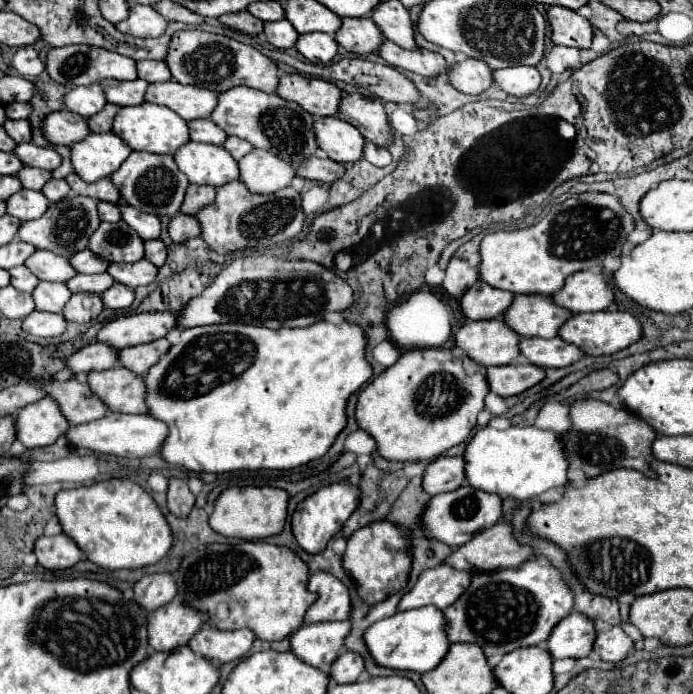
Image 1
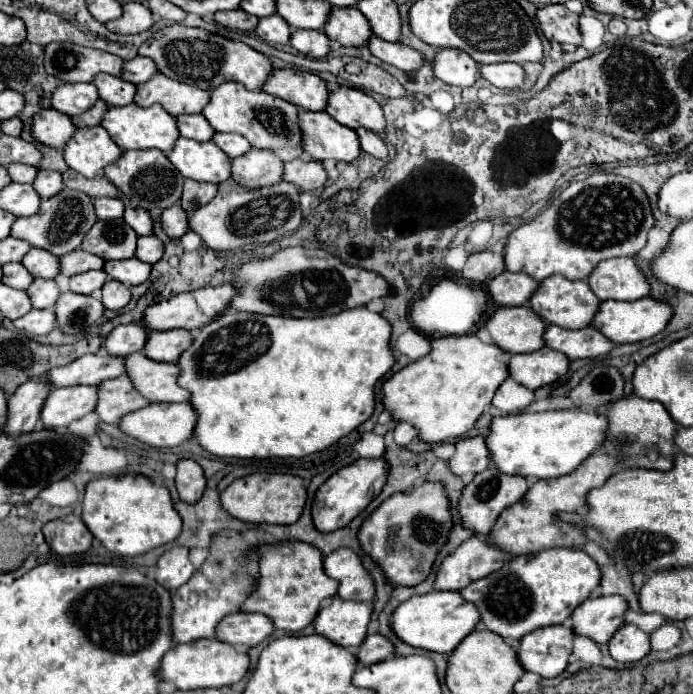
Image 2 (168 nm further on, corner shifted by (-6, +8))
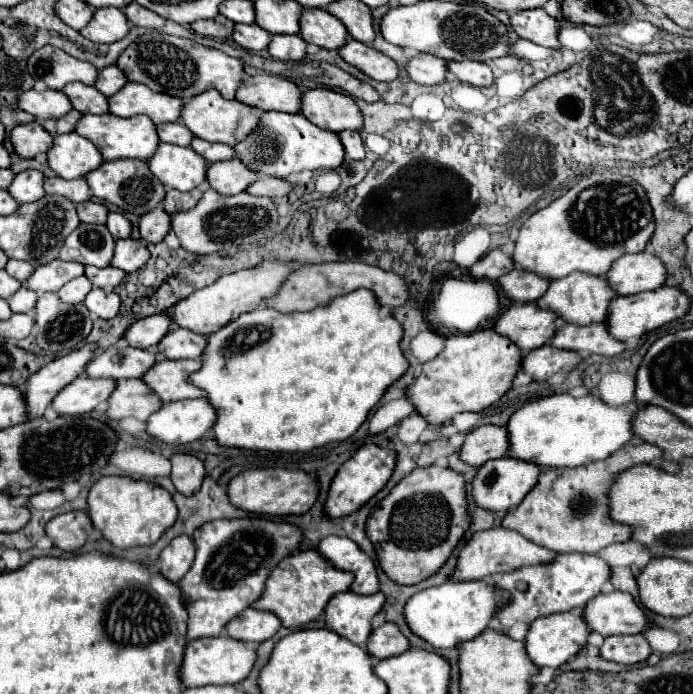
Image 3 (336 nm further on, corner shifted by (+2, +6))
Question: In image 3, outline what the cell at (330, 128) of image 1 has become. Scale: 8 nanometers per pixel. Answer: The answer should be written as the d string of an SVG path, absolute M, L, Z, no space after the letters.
M262 113L258 127L240 143L236 143L234 151L240 157L240 161L248 165L250 171L278 179L288 179L290 175L300 173L304 169L338 169L344 161L344 149L340 147L340 139L336 137L336 133L314 127L300 113Z

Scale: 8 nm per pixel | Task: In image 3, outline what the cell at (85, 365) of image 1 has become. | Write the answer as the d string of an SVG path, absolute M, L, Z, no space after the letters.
M158 313L132 323L132 327L124 333L124 337L130 341L130 345L150 349L160 343L160 339L170 331L170 327L172 319L166 313Z

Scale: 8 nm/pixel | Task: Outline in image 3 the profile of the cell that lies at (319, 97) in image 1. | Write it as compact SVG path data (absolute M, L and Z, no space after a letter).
M260 73L242 81L242 85L236 91L236 99L260 111L298 113L302 93L290 79L282 75Z

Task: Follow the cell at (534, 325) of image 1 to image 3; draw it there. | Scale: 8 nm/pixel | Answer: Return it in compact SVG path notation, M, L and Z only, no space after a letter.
M570 273L568 277L550 281L550 289L538 299L538 305L558 313L558 317L566 323L588 325L588 323L606 321L608 307L610 307L610 301L614 297L616 297L616 291L612 291L612 287L608 285L608 281L604 277L584 275L584 273Z

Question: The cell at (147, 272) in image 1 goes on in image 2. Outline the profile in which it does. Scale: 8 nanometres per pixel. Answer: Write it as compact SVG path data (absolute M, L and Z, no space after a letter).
M132 257L124 261L106 261L104 271L108 273L110 279L116 279L124 285L140 285L150 277L152 265L148 265L146 261L136 261Z

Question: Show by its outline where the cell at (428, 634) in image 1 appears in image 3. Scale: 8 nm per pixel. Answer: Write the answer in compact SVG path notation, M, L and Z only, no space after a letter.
M446 581L438 587L428 587L406 603L404 615L410 629L434 645L436 649L452 649L458 643L480 635L492 621L496 611L510 601L508 591L486 581Z

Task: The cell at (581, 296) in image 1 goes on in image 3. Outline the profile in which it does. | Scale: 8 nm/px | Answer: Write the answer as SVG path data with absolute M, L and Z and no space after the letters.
M642 251L620 257L604 277L618 295L636 295L662 287L666 281L666 267L656 255Z

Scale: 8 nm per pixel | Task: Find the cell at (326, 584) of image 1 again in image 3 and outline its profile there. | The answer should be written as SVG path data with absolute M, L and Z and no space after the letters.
M324 537L318 545L318 551L338 569L350 571L356 575L352 591L360 595L370 595L380 591L378 573L372 557L368 557L352 539L346 537Z

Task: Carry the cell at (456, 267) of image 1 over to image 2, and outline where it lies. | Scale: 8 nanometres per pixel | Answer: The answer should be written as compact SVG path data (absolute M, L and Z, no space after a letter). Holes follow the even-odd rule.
M480 251L480 253L472 253L468 257L468 261L462 269L462 277L470 283L486 283L492 277L500 275L502 271L504 271L504 259L500 253ZM468 277L472 277L472 279L468 279Z

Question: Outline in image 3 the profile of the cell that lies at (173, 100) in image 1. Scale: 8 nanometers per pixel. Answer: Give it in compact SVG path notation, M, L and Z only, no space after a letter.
M126 83L116 95L108 97L108 113L116 117L148 115L156 125L178 121L182 111L182 99L164 93L154 93L140 83Z

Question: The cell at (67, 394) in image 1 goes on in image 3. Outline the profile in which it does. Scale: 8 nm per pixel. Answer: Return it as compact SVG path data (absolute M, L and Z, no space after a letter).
M118 379L116 391L110 397L108 417L112 421L120 421L124 417L148 421L148 417L162 405L162 399L158 399L158 395L142 379Z

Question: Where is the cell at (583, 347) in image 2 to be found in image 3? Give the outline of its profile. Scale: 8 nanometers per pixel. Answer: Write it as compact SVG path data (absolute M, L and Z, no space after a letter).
M564 323L552 337L550 345L558 349L572 349L578 353L600 353L606 357L620 355L626 349L626 343L616 341L608 333L606 323L594 323L588 327Z

